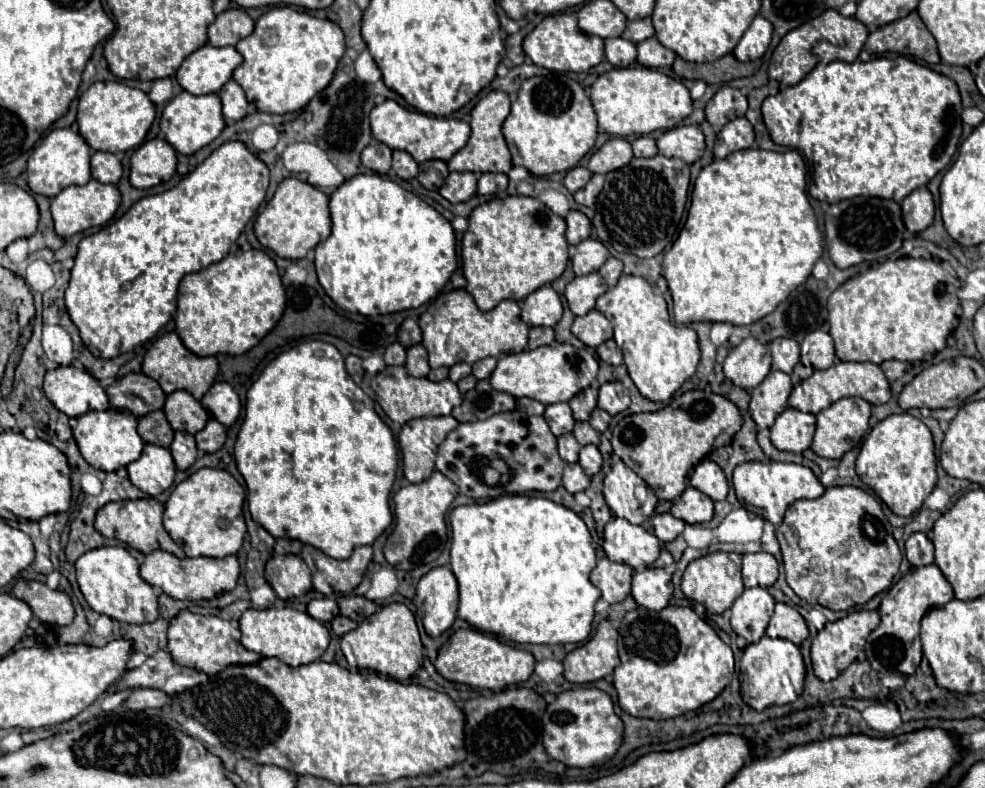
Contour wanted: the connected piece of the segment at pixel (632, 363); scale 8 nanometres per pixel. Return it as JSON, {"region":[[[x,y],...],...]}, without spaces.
{"region":[[[622,275],[616,287],[598,297],[596,309],[612,323],[613,339],[624,353],[624,365],[646,399],[668,401],[694,375],[700,361],[696,331],[670,321],[664,297],[656,295],[644,277]]]}

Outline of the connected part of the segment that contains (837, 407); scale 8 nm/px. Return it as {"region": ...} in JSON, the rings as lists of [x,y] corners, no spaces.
{"region":[[[844,397],[824,411],[816,415],[816,435],[812,443],[812,451],[820,457],[828,459],[840,459],[844,453],[848,453],[854,445],[860,443],[864,433],[868,431],[868,421],[870,421],[870,403],[860,399],[860,397]]]}

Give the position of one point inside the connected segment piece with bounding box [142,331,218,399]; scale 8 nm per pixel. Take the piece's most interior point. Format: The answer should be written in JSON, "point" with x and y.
{"point":[168,361]}

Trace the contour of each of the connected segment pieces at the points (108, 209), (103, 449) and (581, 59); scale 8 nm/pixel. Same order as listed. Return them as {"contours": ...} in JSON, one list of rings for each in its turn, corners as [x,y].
{"contours":[[[[90,179],[86,185],[70,185],[66,189],[62,189],[54,199],[52,199],[52,217],[54,217],[54,225],[56,225],[56,233],[60,237],[72,237],[74,233],[86,231],[90,227],[102,227],[106,225],[116,209],[120,205],[120,191],[116,185],[106,185],[100,183],[96,179]]],[[[116,409],[108,411],[90,411],[82,417],[78,417],[78,425],[74,429],[74,439],[80,447],[80,453],[84,459],[100,471],[116,471],[120,467],[126,467],[128,463],[136,461],[142,455],[144,441],[136,433],[136,417],[130,413],[122,413]]],[[[558,13],[548,15],[542,23],[536,25],[532,33],[524,39],[524,53],[540,67],[550,71],[588,71],[596,67],[604,59],[604,39],[596,35],[588,35],[580,31],[576,23],[576,15],[572,13]]]]}

